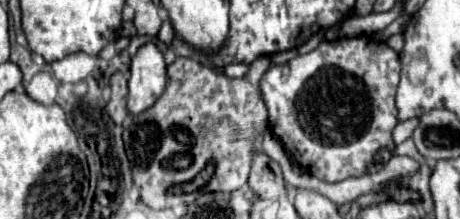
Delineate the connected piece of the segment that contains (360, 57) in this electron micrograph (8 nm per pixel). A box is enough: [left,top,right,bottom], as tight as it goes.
[260,36,400,182]

